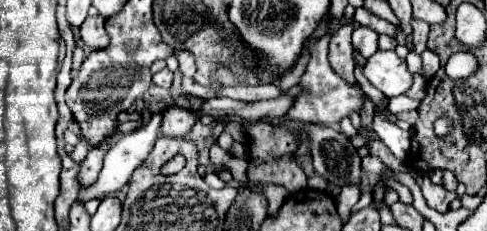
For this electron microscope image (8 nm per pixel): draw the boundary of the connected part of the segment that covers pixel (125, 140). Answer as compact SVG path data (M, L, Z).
M153 113L153 117L149 119L149 123L147 123L145 127L141 127L141 129L137 129L137 131L121 137L121 139L107 151L107 155L105 155L105 159L103 159L103 169L101 169L97 181L95 181L93 185L89 185L87 189L81 189L77 201L87 203L89 199L103 199L103 197L119 191L123 185L127 185L129 179L131 179L131 175L133 175L133 171L135 171L135 169L141 165L141 161L145 161L145 157L151 153L157 137L159 137L159 127L161 127L161 113Z

